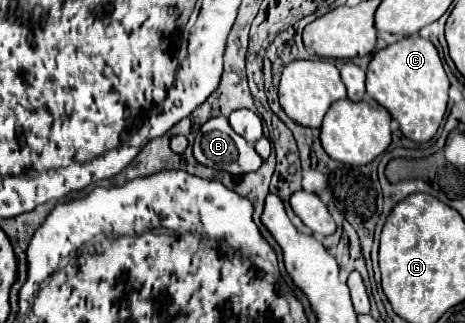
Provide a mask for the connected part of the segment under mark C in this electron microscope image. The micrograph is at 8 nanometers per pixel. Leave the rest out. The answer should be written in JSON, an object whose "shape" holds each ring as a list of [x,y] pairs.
{"shape":[[[405,37],[377,51],[369,63],[365,87],[367,95],[391,113],[407,139],[423,143],[437,133],[447,111],[449,79],[445,75],[437,49],[429,39]]]}

